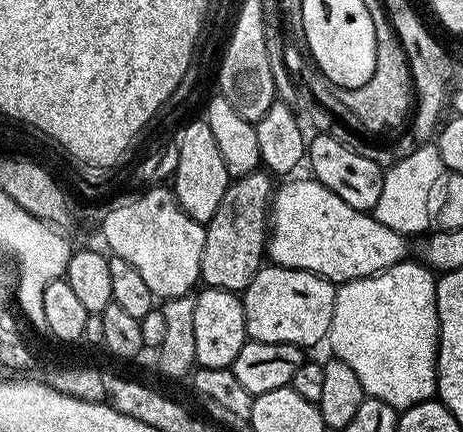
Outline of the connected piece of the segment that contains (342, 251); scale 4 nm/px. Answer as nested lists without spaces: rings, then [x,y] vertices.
[[[314,177],[288,178],[274,188],[269,204],[269,234],[265,255],[276,267],[308,271],[342,285],[388,271],[408,258],[408,236],[381,225],[374,214],[345,205],[337,193],[321,185]]]

